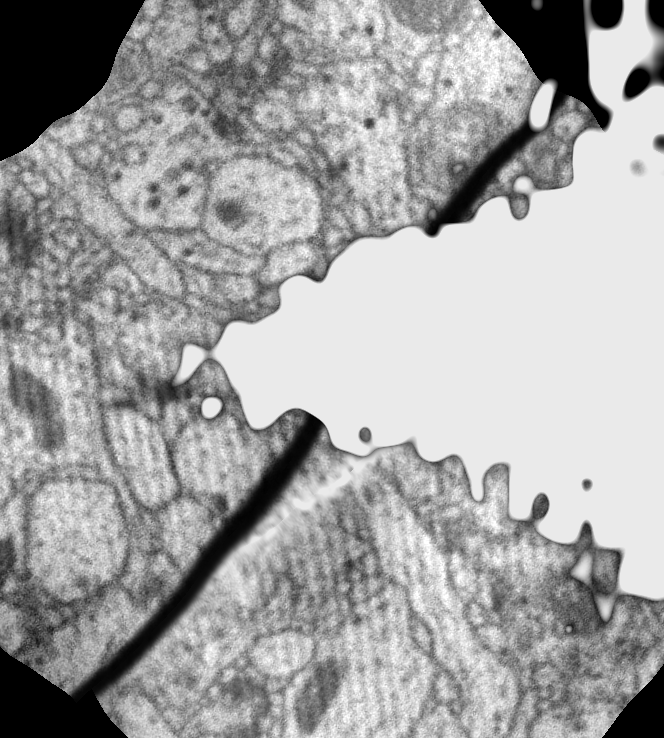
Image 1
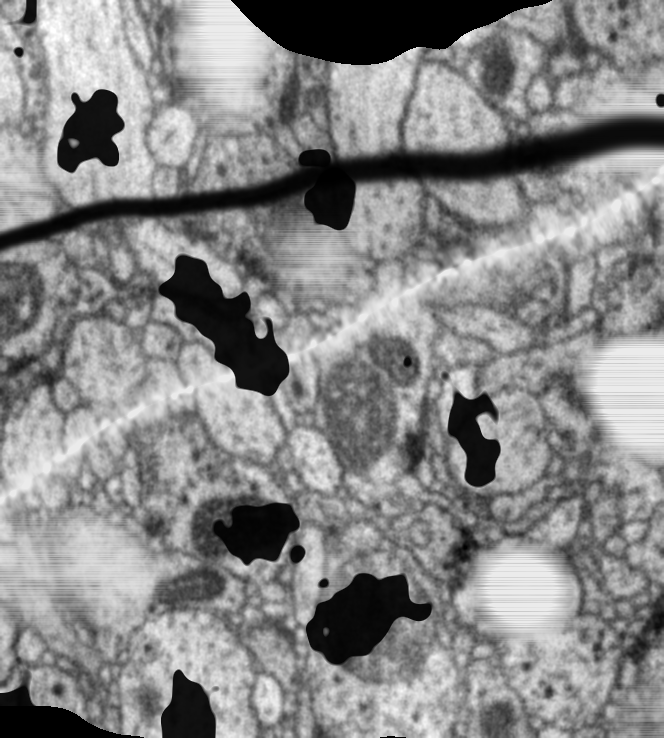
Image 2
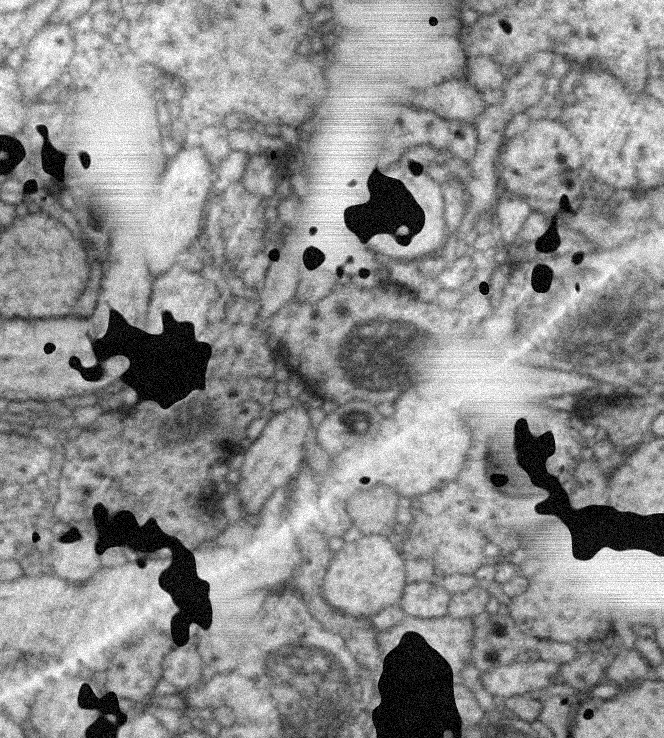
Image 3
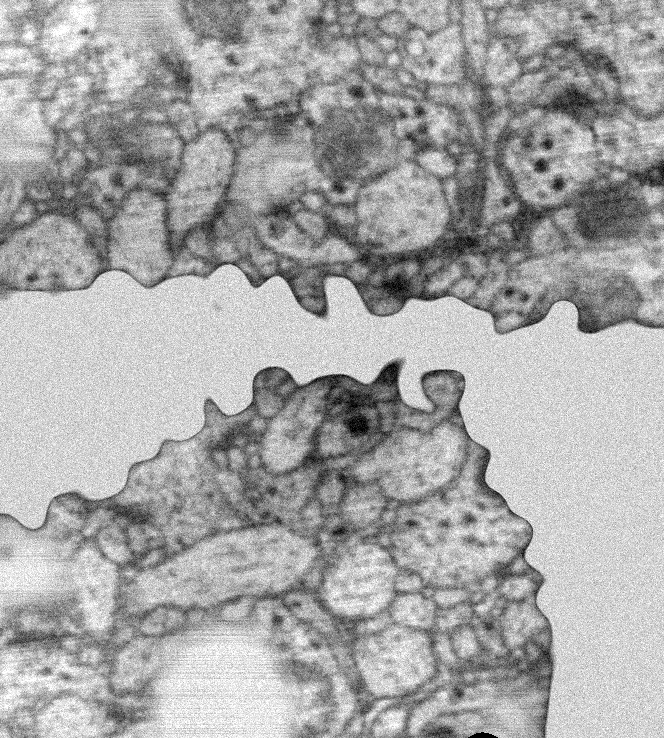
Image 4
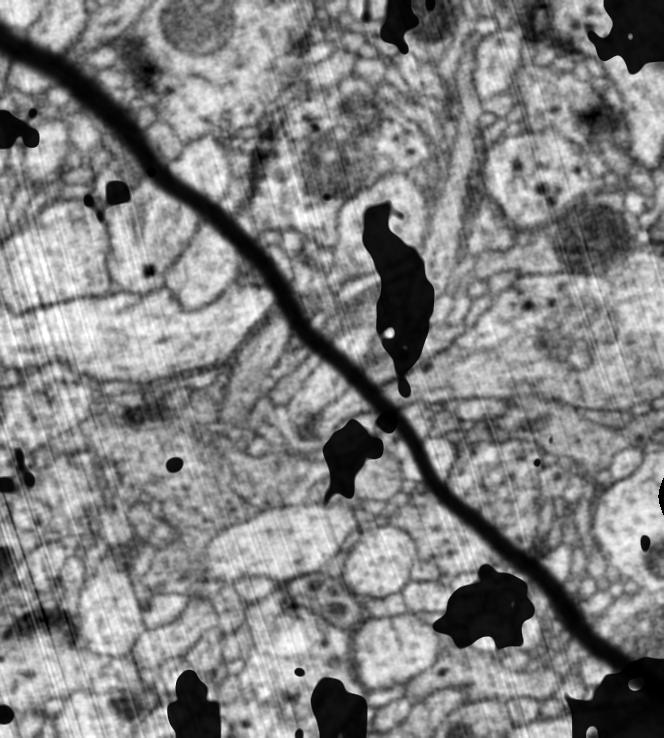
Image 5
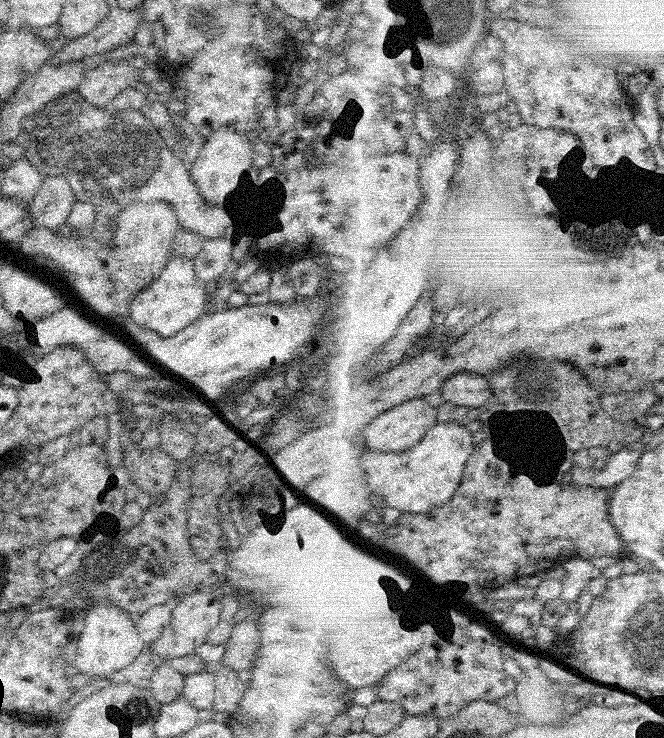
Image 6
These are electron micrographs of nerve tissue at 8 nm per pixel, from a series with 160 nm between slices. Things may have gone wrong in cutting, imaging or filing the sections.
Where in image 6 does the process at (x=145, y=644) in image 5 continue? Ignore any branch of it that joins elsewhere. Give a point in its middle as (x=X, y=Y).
(x=193, y=619)

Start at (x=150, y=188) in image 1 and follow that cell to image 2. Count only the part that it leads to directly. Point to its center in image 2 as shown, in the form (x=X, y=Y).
(x=611, y=457)

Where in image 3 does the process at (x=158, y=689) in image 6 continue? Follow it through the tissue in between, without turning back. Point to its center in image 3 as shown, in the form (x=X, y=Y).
(x=183, y=666)

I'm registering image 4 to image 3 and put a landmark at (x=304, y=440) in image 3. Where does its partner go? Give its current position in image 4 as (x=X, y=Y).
(x=314, y=433)

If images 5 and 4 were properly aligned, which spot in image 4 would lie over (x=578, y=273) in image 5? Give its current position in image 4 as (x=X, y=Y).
(x=591, y=259)

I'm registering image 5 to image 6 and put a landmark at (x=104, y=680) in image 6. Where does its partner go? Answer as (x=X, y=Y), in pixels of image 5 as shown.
(x=106, y=674)

